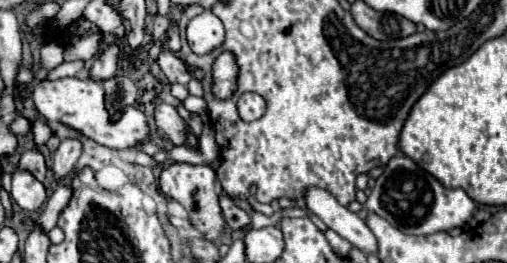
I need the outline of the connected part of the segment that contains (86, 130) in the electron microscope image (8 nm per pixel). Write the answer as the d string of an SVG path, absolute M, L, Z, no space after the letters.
M64 77L58 81L38 81L32 91L32 101L38 113L48 121L62 121L68 127L80 131L82 135L118 151L136 149L140 143L146 143L150 139L150 127L148 127L146 115L136 107L124 109L124 115L120 121L116 123L110 121L110 115L104 109L104 91L94 79Z

